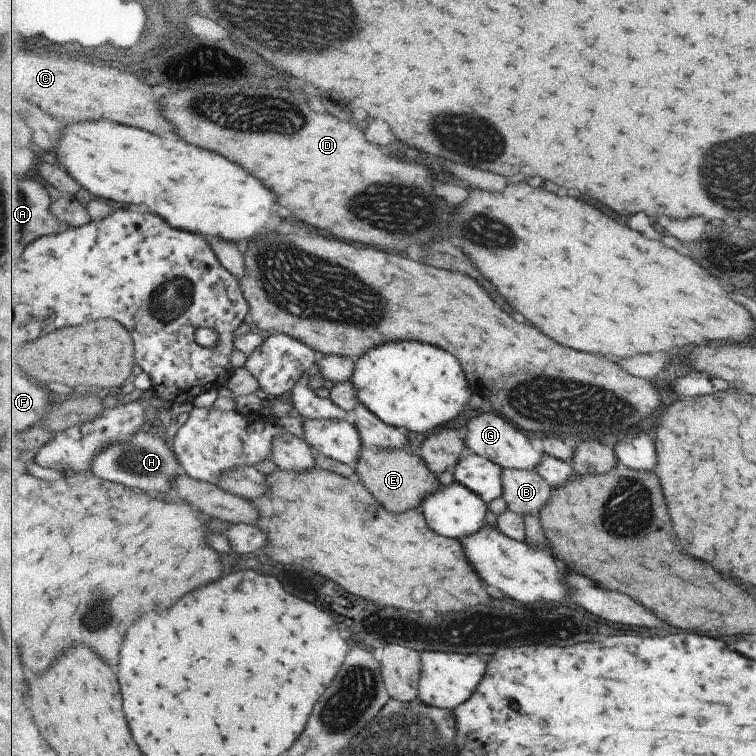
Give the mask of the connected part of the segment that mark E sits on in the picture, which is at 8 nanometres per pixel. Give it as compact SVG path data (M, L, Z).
M365 447L354 466L357 478L389 512L405 513L420 509L430 495L442 488L439 478L429 469L427 462L420 455L409 454L407 450Z

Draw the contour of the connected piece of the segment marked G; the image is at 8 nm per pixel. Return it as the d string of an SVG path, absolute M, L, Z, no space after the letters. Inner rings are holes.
M480 413L478 417L469 419L462 433L465 436L468 452L488 457L504 470L517 468L525 471L538 471L538 463L542 460L543 454L539 444L529 440L525 432L521 432L501 414Z

